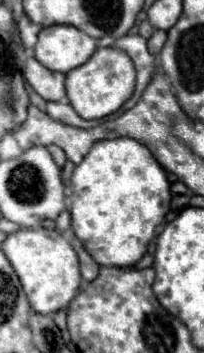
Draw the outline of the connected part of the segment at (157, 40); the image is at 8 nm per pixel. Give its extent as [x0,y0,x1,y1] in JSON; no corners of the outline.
[148,31,166,55]

